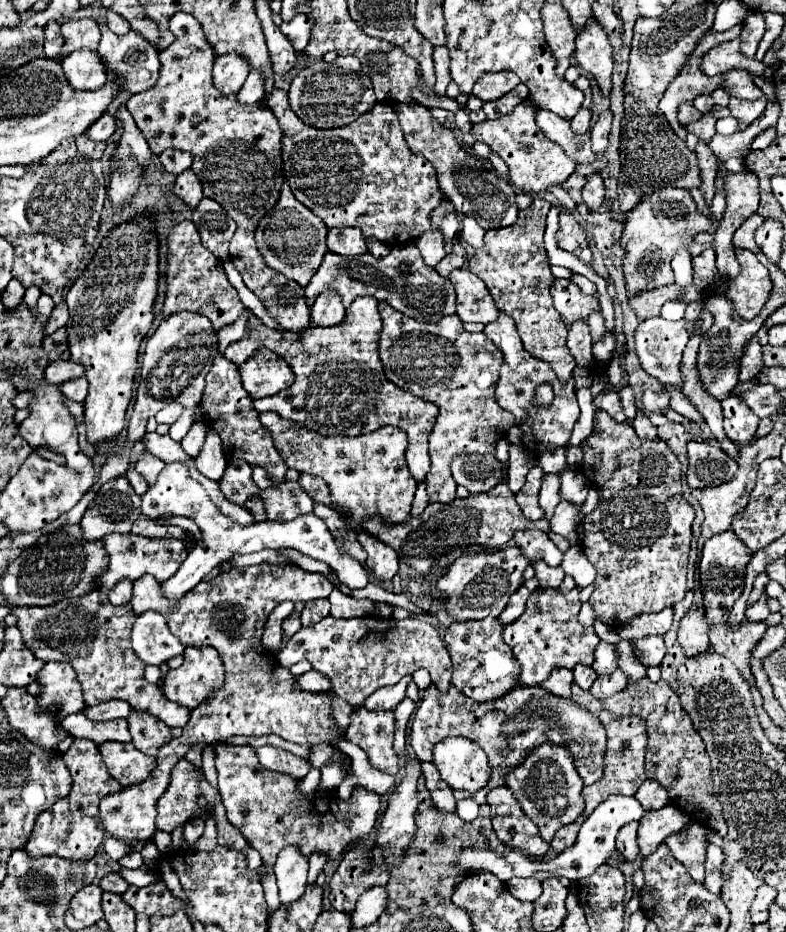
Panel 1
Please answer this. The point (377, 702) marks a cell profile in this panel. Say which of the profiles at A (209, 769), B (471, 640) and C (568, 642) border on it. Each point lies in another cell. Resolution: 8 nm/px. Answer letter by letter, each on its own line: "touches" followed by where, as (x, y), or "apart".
A: apart
B: apart
C: apart

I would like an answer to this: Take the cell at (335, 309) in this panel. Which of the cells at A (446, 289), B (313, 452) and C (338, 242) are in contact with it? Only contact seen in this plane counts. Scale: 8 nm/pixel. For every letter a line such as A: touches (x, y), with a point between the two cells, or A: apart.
A: touches (333, 291)
B: apart
C: apart

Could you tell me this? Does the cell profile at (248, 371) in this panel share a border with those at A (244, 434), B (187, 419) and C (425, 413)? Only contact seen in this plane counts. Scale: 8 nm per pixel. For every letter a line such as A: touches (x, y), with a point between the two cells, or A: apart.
A: touches (243, 386)
B: apart
C: touches (283, 359)

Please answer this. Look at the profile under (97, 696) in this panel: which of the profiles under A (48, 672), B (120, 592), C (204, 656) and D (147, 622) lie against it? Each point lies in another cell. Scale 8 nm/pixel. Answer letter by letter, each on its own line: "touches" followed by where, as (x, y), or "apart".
A: touches (76, 676)
B: touches (113, 603)
C: touches (175, 702)
D: touches (131, 644)

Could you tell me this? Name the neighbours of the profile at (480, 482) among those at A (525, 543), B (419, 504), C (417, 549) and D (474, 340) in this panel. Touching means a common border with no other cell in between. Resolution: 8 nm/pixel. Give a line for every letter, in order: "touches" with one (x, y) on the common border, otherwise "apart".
A: apart
B: apart
C: touches (488, 489)
D: touches (465, 454)

